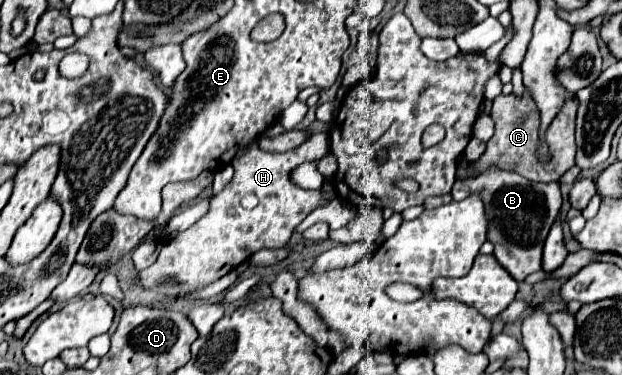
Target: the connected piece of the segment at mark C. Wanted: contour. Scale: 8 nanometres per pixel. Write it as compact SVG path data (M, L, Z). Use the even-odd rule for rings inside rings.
M525 88L521 96L515 96L513 92L499 94L493 100L493 110L491 110L491 118L495 122L495 134L487 142L487 148L481 154L481 158L469 164L469 170L475 174L481 174L481 172L497 166L499 170L515 170L517 174L521 174L533 182L557 182L569 168L575 166L575 136L573 136L575 110L577 110L577 100L571 92L567 92L563 108L559 110L559 114L553 118L553 122L545 130L545 134L543 134L545 138L541 138L539 110L537 110L537 104L533 102L533 96L529 94L529 90ZM543 140L547 140L547 152L549 152L549 158L545 158L545 160L539 158L539 146Z

